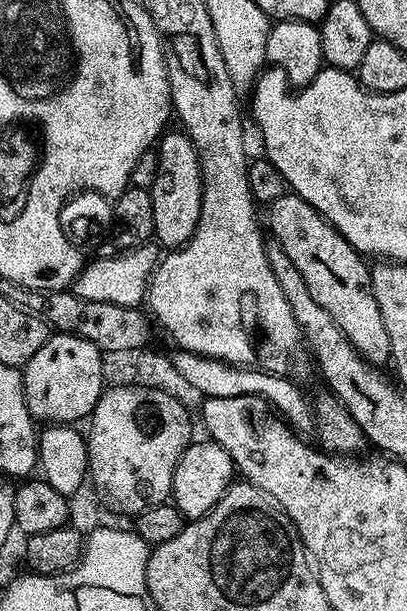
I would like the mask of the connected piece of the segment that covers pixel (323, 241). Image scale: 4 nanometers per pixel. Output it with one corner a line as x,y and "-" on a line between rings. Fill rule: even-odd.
293,194
281,196
269,205
268,212
273,239
284,246
284,254
288,254
300,274
304,274
304,283
312,298
332,314
332,322
344,330
348,342
356,346
368,363
385,365
390,360
388,330
384,330
380,306
376,306
367,261
311,204
304,202
304,198

